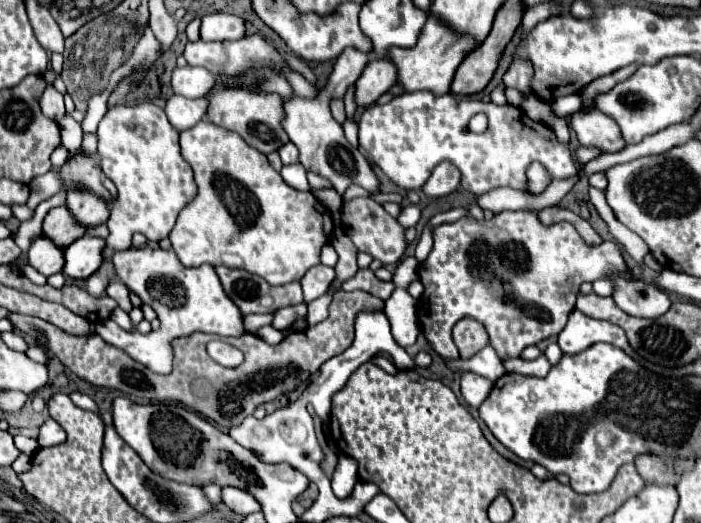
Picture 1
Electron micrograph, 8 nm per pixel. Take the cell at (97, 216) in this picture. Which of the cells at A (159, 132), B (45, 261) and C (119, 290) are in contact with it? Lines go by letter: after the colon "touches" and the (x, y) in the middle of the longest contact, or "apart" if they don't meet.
A: touches (109, 215)
B: apart
C: apart

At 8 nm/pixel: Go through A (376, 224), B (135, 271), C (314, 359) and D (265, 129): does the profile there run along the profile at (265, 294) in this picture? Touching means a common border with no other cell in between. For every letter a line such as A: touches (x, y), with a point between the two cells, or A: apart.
A: apart
B: touches (226, 293)
C: apart
D: apart

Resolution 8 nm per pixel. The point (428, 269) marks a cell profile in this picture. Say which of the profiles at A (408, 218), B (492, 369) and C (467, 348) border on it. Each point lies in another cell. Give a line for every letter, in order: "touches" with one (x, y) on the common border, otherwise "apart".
A: apart
B: touches (495, 350)
C: touches (474, 320)

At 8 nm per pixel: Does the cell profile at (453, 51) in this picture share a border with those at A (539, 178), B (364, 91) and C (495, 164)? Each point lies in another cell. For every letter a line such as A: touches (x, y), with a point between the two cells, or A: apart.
A: apart
B: touches (394, 66)
C: touches (428, 91)

